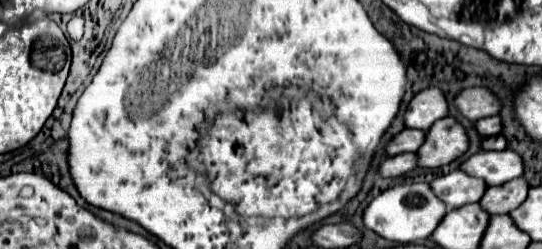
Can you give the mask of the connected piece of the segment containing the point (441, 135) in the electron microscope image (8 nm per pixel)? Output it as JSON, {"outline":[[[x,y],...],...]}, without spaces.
{"outline":[[[445,117],[433,123],[425,133],[425,143],[417,151],[417,167],[443,167],[455,161],[467,149],[465,129],[453,119]]]}

